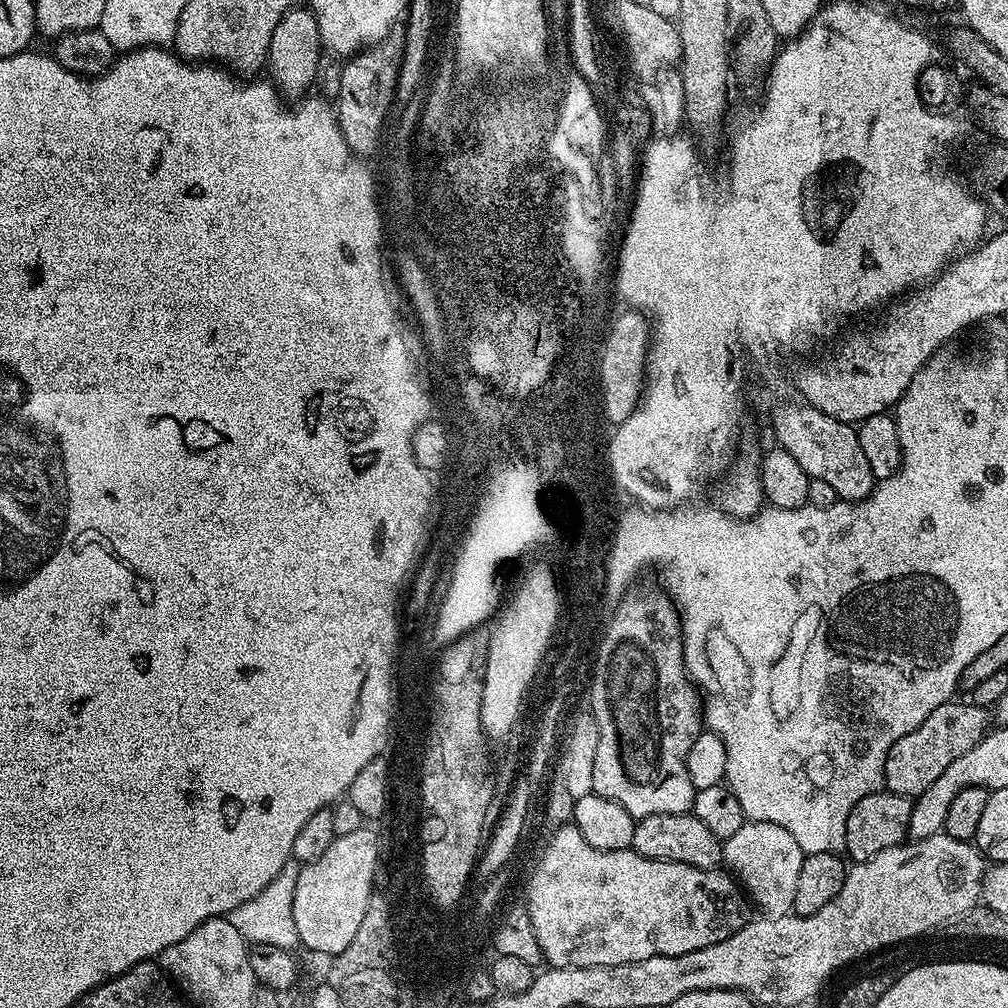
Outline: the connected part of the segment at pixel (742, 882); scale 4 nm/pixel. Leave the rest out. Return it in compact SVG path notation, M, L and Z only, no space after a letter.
M748 820L735 834L723 841L727 871L738 881L739 887L761 908L765 917L787 916L792 912L794 890L798 886L798 873L802 870L805 852L794 842L792 835L774 822Z

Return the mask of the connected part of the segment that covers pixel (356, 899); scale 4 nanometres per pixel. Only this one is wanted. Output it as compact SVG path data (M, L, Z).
M363 826L353 833L337 836L332 845L321 856L301 867L297 885L294 889L293 918L297 927L299 943L312 952L325 952L328 958L333 958L346 950L353 942L353 933L361 925L361 916L366 913L366 904L370 902L371 888L375 885L377 867L381 863L382 855L379 835L375 836L368 826Z

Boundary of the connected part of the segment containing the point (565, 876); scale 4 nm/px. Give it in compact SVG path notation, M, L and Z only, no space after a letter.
M569 822L561 825L551 833L548 845L528 880L528 900L526 907L530 914L530 922L534 926L534 938L538 938L538 946L542 950L545 961L553 968L585 968L586 966L618 966L622 962L638 962L651 956L681 956L690 954L694 950L702 950L706 946L714 946L714 942L722 942L730 938L738 930L742 930L746 923L744 904L746 896L738 890L738 884L727 871L720 868L699 868L686 866L682 862L662 862L654 858L646 858L642 854L626 850L594 850L586 838L582 838L576 825Z

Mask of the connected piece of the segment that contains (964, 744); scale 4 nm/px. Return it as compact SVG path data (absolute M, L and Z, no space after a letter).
M971 702L956 703L938 706L938 710L918 726L918 730L902 734L902 738L890 746L884 767L884 788L887 791L909 798L921 796L957 758L962 758L966 750L974 750L976 743L986 735L990 728L989 709L979 708Z

